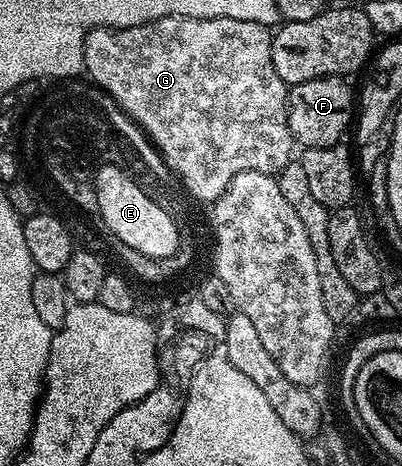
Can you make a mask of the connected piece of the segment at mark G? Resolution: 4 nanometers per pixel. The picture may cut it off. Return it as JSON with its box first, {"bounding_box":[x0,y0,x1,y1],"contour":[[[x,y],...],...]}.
{"bounding_box":[84,18,294,204],"contour":[[[160,18],[122,30],[90,30],[85,37],[84,73],[147,133],[187,193],[200,204],[212,204],[241,172],[276,176],[294,157],[293,133],[287,124],[289,87],[271,64],[272,43],[270,27],[251,20]]]}

